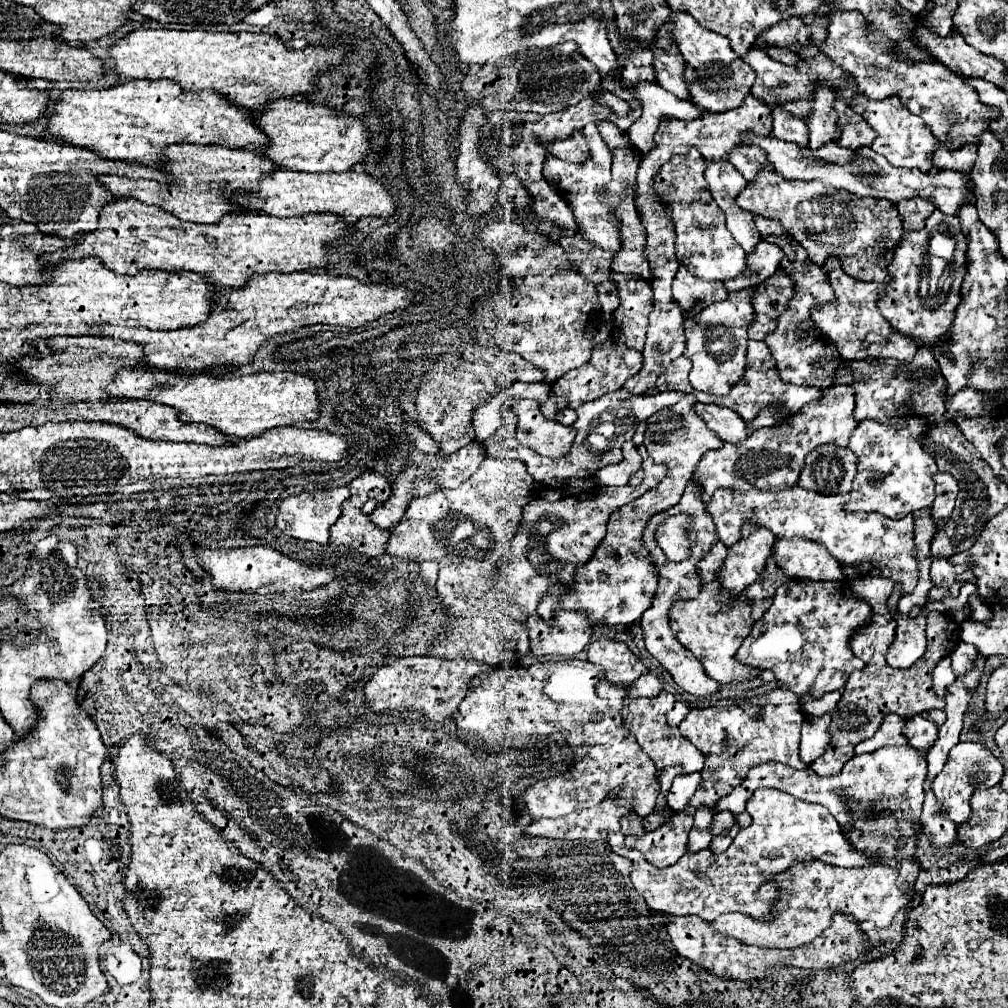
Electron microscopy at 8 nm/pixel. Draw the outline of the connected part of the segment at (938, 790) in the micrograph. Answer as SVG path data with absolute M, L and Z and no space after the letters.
M967 740L967 742L959 742L955 748L951 748L951 760L947 762L947 766L943 768L939 778L935 778L931 788L935 790L935 796L939 798L939 802L943 802L947 816L953 822L963 824L971 818L969 800L971 800L973 792L977 788L991 788L991 786L999 784L1001 776L1003 776L1003 764L999 762L999 758L993 756L993 752L981 740Z

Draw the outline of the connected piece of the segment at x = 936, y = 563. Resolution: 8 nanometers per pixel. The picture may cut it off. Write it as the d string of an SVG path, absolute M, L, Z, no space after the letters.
M935 558L931 564L931 578L935 586L951 586L965 570L969 570L969 564L951 564L947 558Z

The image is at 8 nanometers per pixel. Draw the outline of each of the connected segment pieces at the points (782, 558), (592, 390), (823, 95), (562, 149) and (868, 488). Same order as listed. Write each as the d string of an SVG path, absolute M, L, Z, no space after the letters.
M791 538L777 540L773 546L773 554L777 564L785 570L785 574L793 578L809 578L809 580L841 580L843 572L839 562L827 554L823 544Z
M609 338L607 342L593 348L593 354L591 354L591 360L587 362L587 366L581 366L579 370L571 370L559 382L555 382L553 392L557 396L569 398L569 402L571 402L569 406L575 410L583 402L591 402L591 400L601 398L603 394L619 390L625 384L627 378L635 376L641 370L641 366L643 366L643 358L641 358L639 352L629 350L623 342L617 342L617 340Z
M821 86L815 94L811 118L807 120L811 150L817 150L829 142L837 142L841 136L839 114L833 108L833 102L835 102L833 90L827 90L827 86Z
M573 130L567 138L561 140L553 140L547 144L547 156L555 156L561 158L565 162L575 162L581 164L589 158L589 150L587 150L587 142L583 136L583 130Z
M909 418L903 426L863 420L851 436L849 448L859 456L859 472L853 482L847 512L879 512L889 518L905 518L909 512L927 508L935 500L933 474L937 464L933 454L923 448L923 434L935 428L933 420Z

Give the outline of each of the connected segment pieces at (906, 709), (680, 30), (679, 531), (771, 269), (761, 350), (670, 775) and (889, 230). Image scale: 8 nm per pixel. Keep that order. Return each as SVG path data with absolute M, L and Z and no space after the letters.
M863 576L855 582L851 582L851 588L855 590L855 594L859 594L873 608L873 624L863 630L857 630L855 638L851 638L853 654L857 658L865 660L867 666L849 676L849 680L841 692L841 700L839 700L837 708L831 712L831 724L827 728L827 732L831 734L831 742L827 744L827 750L811 764L813 772L819 776L839 774L843 770L845 762L855 756L855 746L859 742L863 742L865 738L873 736L881 728L883 718L887 714L897 714L907 720L917 714L945 706L945 698L939 698L933 690L931 674L933 674L935 664L941 658L949 656L951 650L955 650L955 646L961 642L959 626L955 626L955 620L949 614L931 612L927 618L927 630L925 630L927 632L925 654L907 670L889 668L885 662L885 652L895 638L895 620L889 614L887 600L893 592L893 586L895 586L895 582L891 578L883 578L883 576Z
M679 14L679 18L675 20L675 40L677 40L679 52L683 54L687 62L685 78L687 78L687 86L693 96L693 102L711 114L721 114L721 112L739 108L745 96L751 92L751 86L755 84L755 70L731 50L727 38L715 32L703 30L691 18L691 14Z
M678 514L669 516L657 526L655 540L669 560L679 562L689 557L691 544L687 530L691 522L689 514Z
M759 242L759 248L755 250L755 254L747 258L747 272L753 278L757 278L761 284L765 278L775 274L781 260L783 260L783 250L779 250L779 246L769 242Z
M749 340L749 350L747 350L747 374L735 384L735 388L729 392L725 398L715 398L703 392L695 392L695 398L703 404L717 404L717 406L727 406L733 412L737 412L745 422L751 422L763 406L771 406L771 402L783 402L783 408L791 410L791 414L797 414L807 402L819 398L819 390L811 390L809 386L791 386L783 380L779 380L775 372L775 360L767 348L765 342L753 342Z
M665 692L655 696L655 698L636 698L633 702L625 705L623 710L623 726L633 732L637 736L639 746L643 746L643 750L647 750L647 754L651 756L651 760L655 762L657 768L657 778L659 778L660 793L657 798L658 803L651 814L643 818L643 824L646 832L654 831L664 824L666 821L666 796L671 788L671 782L675 776L679 774L691 774L691 772L699 772L703 768L703 752L697 750L687 738L681 736L681 732L677 728L671 728L665 720L667 710L671 710L675 704L675 696L671 692Z
M761 170L759 180L749 182L737 202L751 214L781 222L815 264L823 266L829 256L837 256L851 278L863 282L889 282L887 262L879 260L879 256L885 250L893 250L903 240L903 226L895 204L879 198L859 198L819 180L785 180L769 170Z

